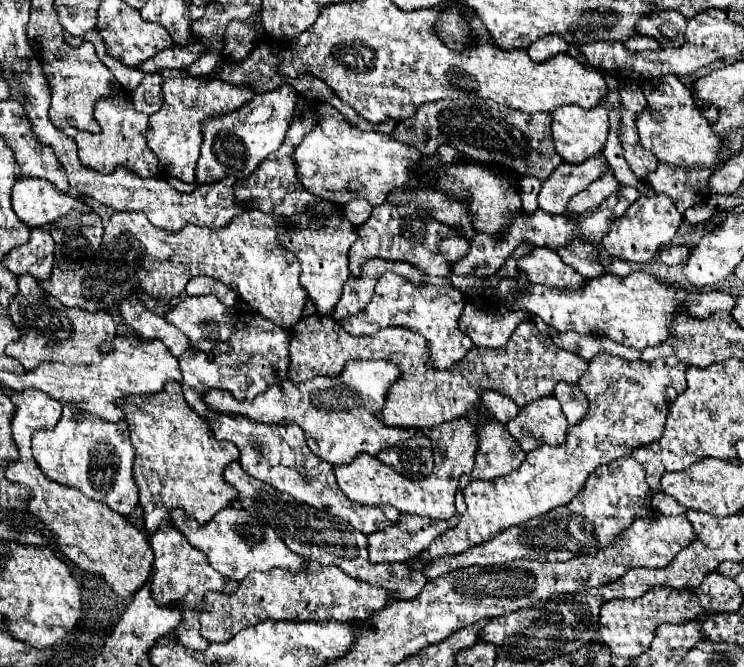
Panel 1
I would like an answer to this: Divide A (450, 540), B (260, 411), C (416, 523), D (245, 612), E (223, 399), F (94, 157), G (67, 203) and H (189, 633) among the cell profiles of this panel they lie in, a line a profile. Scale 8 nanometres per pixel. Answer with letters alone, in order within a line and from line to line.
A
B E
C
D
F
G
H

